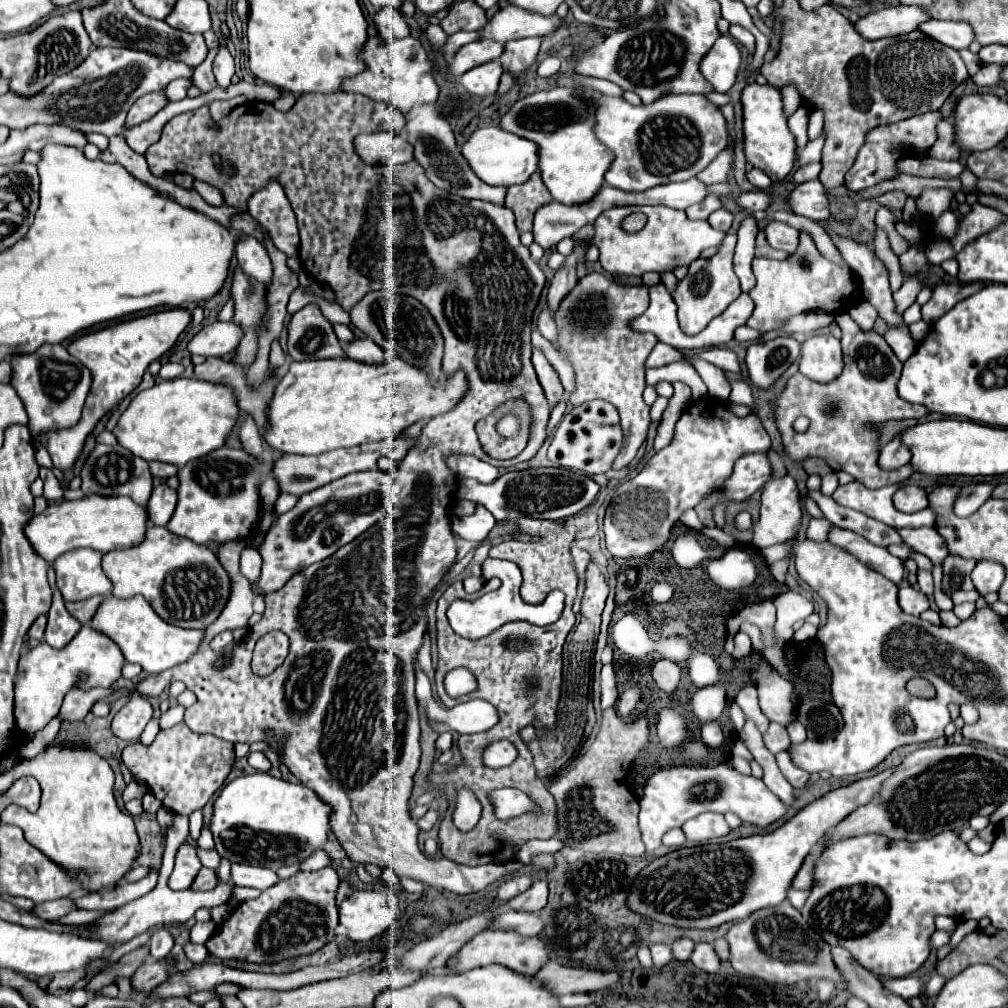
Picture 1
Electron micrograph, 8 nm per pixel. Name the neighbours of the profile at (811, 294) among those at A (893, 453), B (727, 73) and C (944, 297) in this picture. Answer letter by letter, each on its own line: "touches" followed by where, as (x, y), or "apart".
A: apart
B: apart
C: apart

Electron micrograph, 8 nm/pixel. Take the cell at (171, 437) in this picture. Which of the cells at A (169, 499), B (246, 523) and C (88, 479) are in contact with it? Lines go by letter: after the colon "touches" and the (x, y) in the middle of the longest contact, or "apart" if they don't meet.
A: apart
B: touches (201, 456)
C: touches (133, 454)

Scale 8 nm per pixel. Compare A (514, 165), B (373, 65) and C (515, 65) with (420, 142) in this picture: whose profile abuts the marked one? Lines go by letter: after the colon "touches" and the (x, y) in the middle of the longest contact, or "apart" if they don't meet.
A: touches (475, 173)
B: touches (414, 107)
C: apart

